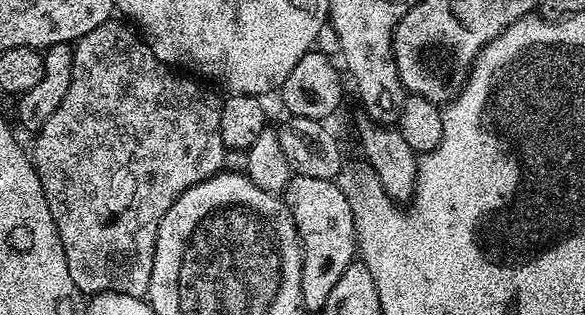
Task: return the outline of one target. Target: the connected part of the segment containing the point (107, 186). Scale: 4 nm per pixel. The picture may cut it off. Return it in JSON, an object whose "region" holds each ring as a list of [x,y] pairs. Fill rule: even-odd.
{"region":[[[121,20],[104,22],[73,46],[71,88],[51,120],[36,131],[31,157],[67,256],[67,272],[82,295],[115,292],[145,298],[159,224],[167,208],[187,188],[222,173],[227,155],[221,131],[222,99],[192,80],[197,81],[160,62],[144,38]]]}

